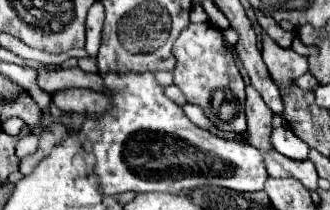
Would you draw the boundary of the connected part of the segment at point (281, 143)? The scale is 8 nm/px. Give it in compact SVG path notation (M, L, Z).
M282 126L282 128L274 128L272 132L272 142L274 142L274 148L292 158L292 160L308 160L308 152L310 152L310 146L300 140L288 126Z

